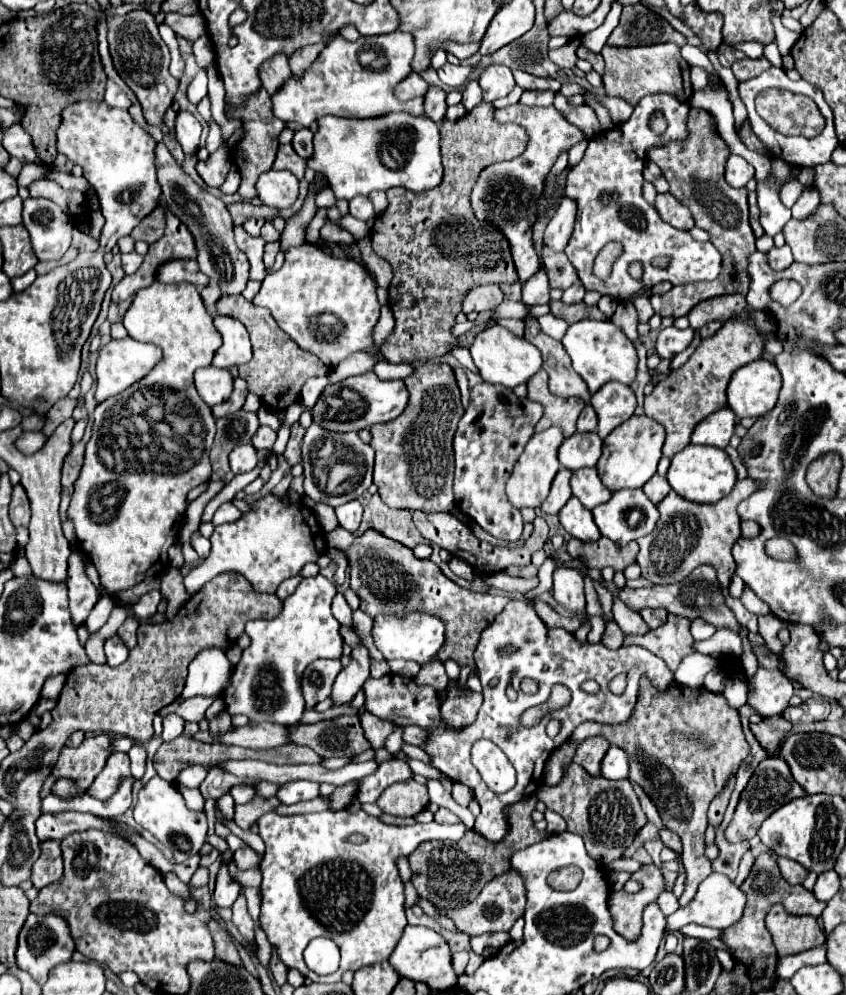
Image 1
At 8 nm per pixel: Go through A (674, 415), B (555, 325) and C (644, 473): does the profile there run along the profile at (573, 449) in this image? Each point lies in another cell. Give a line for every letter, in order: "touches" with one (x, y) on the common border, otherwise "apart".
A: apart
B: apart
C: touches (601, 452)

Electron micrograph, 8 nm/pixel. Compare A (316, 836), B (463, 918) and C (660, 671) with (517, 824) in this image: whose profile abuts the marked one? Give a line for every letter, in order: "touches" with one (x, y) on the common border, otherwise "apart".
A: touches (440, 840)
B: touches (477, 896)
C: touches (507, 819)

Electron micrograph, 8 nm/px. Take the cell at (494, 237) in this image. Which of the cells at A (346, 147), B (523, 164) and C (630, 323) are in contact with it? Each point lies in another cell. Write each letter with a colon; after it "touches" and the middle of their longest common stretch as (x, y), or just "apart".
A: touches (441, 165)
B: touches (478, 177)
C: apart

